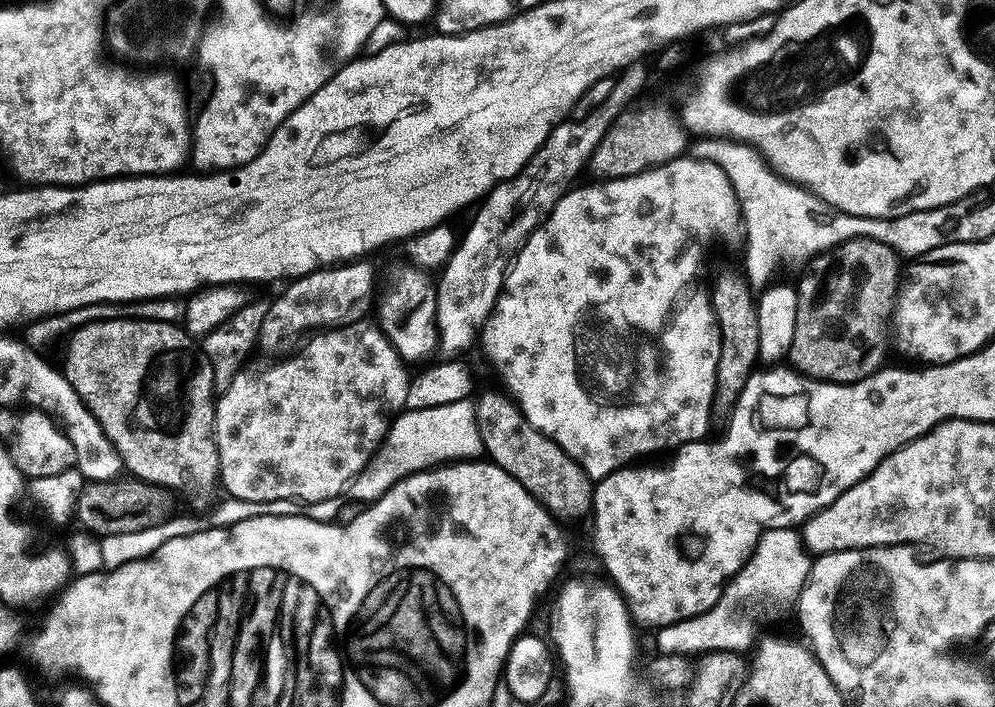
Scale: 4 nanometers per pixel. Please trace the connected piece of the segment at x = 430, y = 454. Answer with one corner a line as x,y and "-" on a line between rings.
468,398
426,409
407,409
393,419
388,433
392,435
392,440
384,437
388,442
388,452
384,452
384,456
380,456
380,460
374,460
376,461
376,468
364,468
349,484
346,493
349,501
355,502
358,497
362,496
362,506
364,506
377,500
382,493
390,491
400,481
400,472
405,472
407,476
411,476
412,473
423,472
426,468
435,468
458,460
474,460
485,455
482,434
478,430
478,422
476,421
476,405

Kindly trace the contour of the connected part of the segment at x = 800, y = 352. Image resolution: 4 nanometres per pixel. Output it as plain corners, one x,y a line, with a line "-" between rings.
855,236
811,257
808,273
795,285
798,318
794,322
794,342
787,359
801,376
826,380
829,384
857,384
885,367
890,344
890,325
896,311
896,298
902,287
902,257
890,246
865,236

